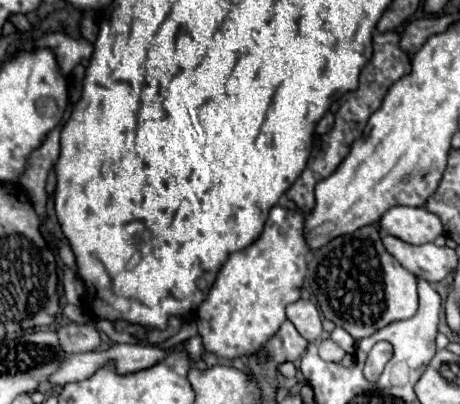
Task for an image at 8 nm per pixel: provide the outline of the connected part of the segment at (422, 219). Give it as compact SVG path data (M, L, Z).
M392 207L380 219L382 233L390 233L406 243L430 243L442 235L442 221L426 207Z

